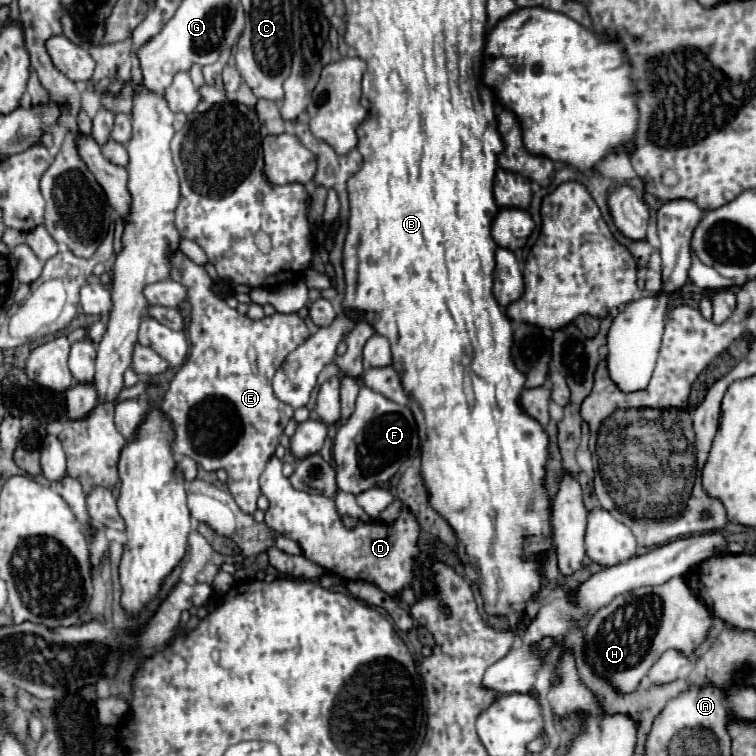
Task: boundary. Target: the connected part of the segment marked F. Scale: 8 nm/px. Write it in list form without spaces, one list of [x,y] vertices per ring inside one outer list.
[[[362,387],[356,399],[356,411],[338,429],[334,439],[338,489],[358,495],[376,483],[384,483],[414,451],[418,451],[418,429],[412,411],[406,405],[398,405],[384,395]]]

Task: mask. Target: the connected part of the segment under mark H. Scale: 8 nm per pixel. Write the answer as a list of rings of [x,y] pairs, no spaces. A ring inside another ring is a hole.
[[[674,577],[658,587],[640,587],[624,593],[590,617],[584,631],[584,655],[592,671],[606,679],[616,693],[626,695],[640,687],[650,667],[668,649],[692,655],[706,639],[712,613],[688,587],[686,577]]]

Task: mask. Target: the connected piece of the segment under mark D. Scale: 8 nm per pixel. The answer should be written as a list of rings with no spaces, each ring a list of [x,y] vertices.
[[[272,457],[268,461],[264,473],[260,475],[260,487],[270,501],[270,507],[266,511],[266,525],[276,533],[296,541],[302,547],[306,559],[350,581],[374,581],[382,591],[390,595],[412,583],[410,569],[412,557],[418,555],[418,521],[408,509],[400,513],[394,525],[370,521],[358,523],[356,529],[348,531],[342,525],[334,499],[294,489],[282,475],[282,461],[278,457]]]

